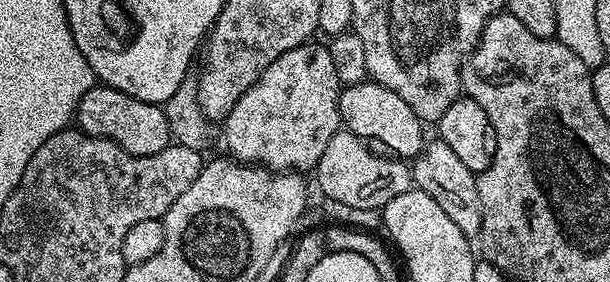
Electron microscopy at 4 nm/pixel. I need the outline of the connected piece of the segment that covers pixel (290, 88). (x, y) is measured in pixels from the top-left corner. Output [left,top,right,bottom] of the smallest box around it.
[222,44,342,175]

